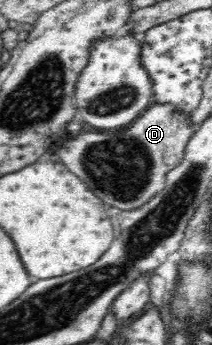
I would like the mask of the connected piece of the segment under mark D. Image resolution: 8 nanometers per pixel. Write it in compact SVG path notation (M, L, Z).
M154 102L129 126L117 131L97 133L81 132L74 140L69 139L57 151L61 161L71 173L81 177L85 185L105 201L106 205L131 211L145 205L151 198L166 188L166 175L179 165L185 155L186 145L195 128L187 124L189 115L179 114L173 104L155 104Z

